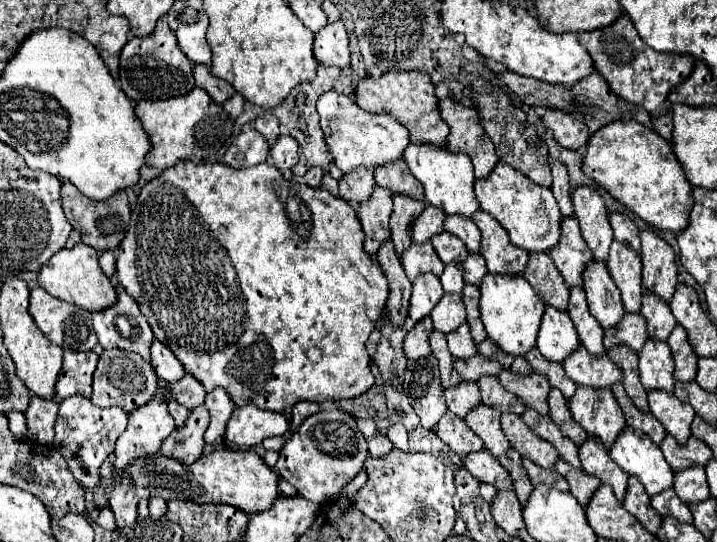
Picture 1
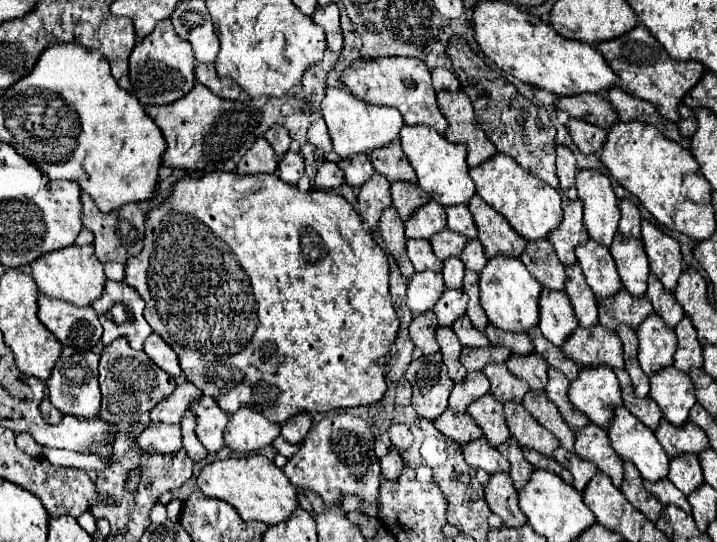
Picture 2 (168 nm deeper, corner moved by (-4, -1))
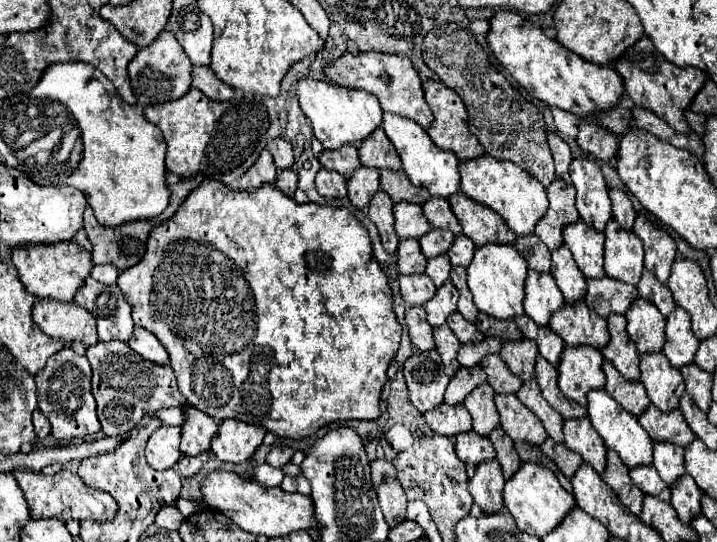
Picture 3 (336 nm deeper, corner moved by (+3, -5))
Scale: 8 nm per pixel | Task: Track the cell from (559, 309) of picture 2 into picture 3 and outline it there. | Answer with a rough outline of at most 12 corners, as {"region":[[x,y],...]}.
{"region":[[529,271],[525,313],[541,327],[565,305],[553,275]]}

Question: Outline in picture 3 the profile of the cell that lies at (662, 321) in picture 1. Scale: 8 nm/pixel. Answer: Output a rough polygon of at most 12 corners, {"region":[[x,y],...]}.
{"region":[[643,271],[637,289],[669,317],[677,307],[669,287],[653,273]]}

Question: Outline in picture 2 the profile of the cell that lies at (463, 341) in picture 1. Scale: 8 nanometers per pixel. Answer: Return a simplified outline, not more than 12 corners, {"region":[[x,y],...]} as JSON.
{"region":[[468,315],[452,329],[464,347],[488,347],[484,333],[474,329]]}

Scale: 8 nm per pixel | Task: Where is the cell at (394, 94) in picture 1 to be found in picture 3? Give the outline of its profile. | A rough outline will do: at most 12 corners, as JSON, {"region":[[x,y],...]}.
{"region":[[345,53],[331,83],[375,95],[383,111],[433,123],[407,57]]}

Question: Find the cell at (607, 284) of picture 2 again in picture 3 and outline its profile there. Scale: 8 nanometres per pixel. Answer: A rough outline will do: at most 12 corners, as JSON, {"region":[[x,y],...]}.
{"region":[[583,221],[565,227],[585,279],[601,279],[603,233]]}

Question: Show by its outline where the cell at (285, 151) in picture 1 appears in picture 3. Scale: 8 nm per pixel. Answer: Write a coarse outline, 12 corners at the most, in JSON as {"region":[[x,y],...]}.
{"region":[[283,169],[277,175],[275,187],[285,195],[293,195],[297,189],[295,171]]}

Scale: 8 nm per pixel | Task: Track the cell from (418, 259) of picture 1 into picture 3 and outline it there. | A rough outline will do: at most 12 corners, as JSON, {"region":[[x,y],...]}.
{"region":[[401,239],[397,265],[403,275],[425,273],[417,239]]}

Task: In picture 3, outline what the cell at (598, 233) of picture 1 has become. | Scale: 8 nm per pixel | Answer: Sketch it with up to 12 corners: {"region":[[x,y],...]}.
{"region":[[573,159],[569,175],[577,211],[589,227],[603,231],[611,199],[599,165]]}

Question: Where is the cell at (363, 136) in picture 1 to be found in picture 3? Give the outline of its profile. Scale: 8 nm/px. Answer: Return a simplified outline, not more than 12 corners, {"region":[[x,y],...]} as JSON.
{"region":[[305,77],[303,113],[329,151],[381,127],[371,93]]}

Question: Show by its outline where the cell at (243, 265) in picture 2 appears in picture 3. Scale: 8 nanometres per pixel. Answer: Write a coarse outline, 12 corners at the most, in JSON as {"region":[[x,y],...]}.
{"region":[[205,179],[117,285],[187,403],[303,439],[399,347],[345,207]]}

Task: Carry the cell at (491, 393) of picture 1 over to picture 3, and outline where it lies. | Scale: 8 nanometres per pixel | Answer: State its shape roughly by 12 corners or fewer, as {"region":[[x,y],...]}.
{"region":[[499,355],[483,357],[481,369],[495,393],[517,393],[523,385]]}

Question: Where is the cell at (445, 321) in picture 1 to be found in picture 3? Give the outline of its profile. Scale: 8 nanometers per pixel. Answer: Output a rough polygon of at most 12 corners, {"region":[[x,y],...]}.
{"region":[[445,281],[425,305],[431,327],[447,323],[459,293]]}

